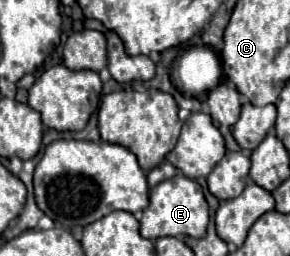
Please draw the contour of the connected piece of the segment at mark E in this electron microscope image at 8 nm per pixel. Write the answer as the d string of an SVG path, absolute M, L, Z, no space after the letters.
M179 173L153 187L149 197L149 207L143 211L141 217L141 235L145 239L159 239L167 235L203 237L207 233L207 225L209 225L209 205L205 201L201 185Z

